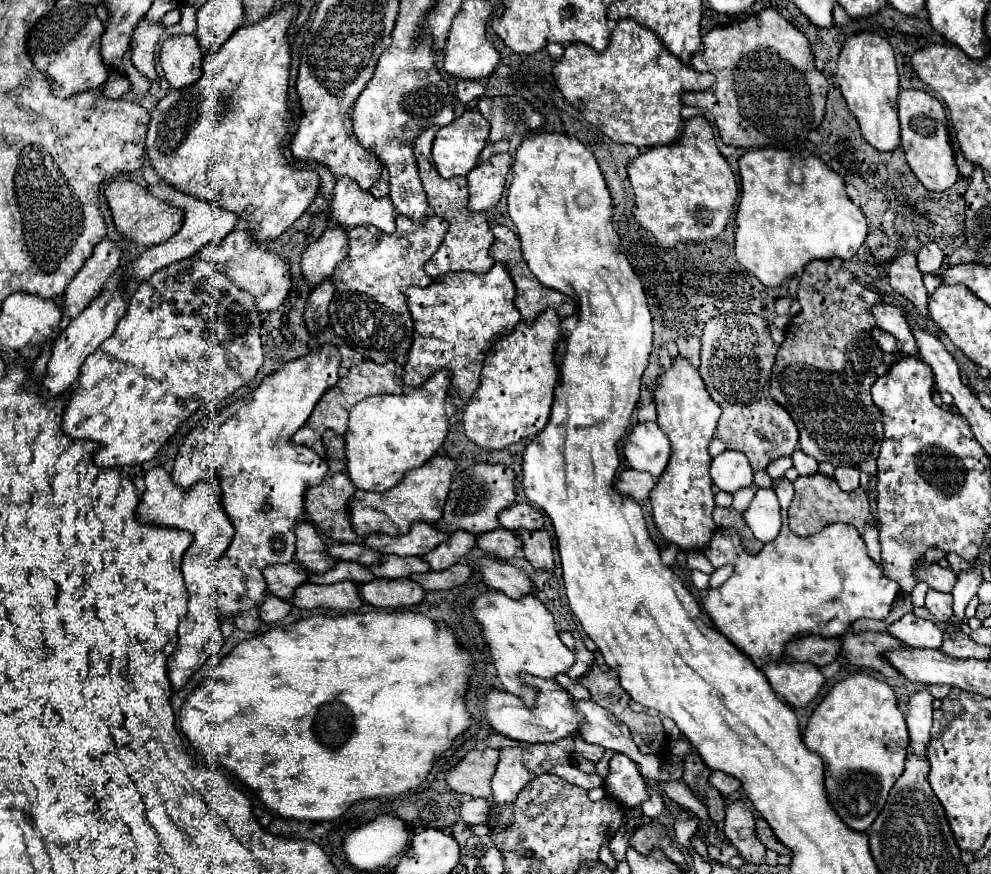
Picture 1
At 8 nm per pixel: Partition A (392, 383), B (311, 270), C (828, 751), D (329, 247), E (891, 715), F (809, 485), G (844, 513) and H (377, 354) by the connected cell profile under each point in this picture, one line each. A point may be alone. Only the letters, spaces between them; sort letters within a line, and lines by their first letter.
A
B D
C E
F G
H

